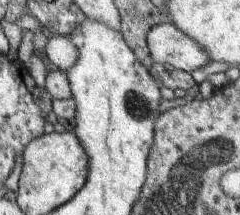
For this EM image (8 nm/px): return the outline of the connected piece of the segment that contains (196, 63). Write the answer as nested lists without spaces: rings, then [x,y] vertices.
[[[165,20],[153,26],[147,41],[150,56],[156,65],[192,72],[210,63],[210,56],[201,44],[172,22]]]

